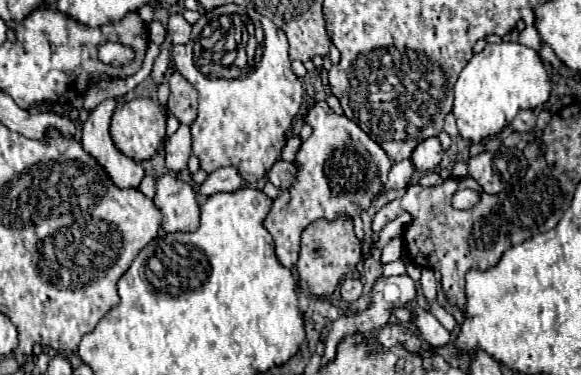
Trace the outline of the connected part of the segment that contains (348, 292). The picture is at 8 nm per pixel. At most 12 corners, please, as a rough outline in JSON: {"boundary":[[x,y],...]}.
{"boundary":[[355,277],[345,279],[341,297],[347,303],[357,301],[363,283]]}

